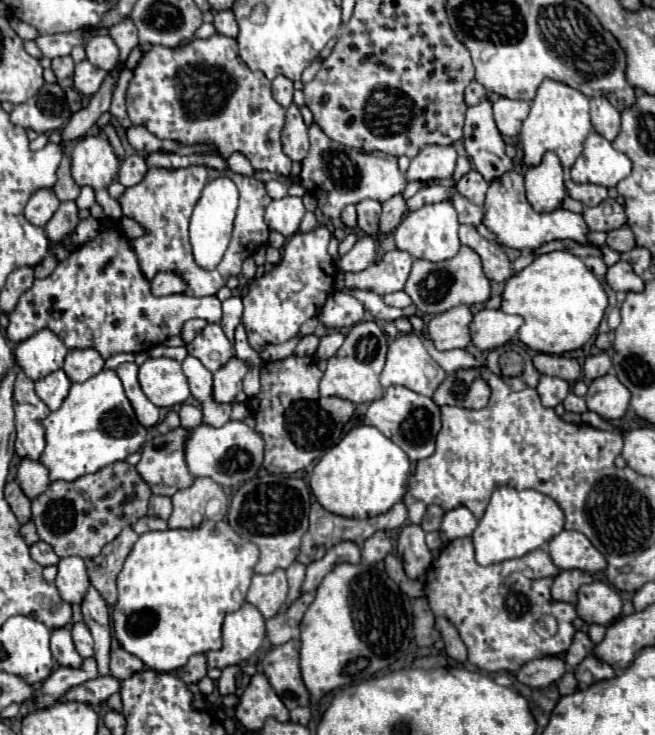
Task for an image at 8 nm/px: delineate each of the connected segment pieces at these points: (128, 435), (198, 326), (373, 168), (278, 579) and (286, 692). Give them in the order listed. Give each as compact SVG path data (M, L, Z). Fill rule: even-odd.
M103 369L85 383L73 383L63 405L49 413L45 419L47 445L39 461L49 467L51 481L75 481L139 451L145 437L147 429L137 421L135 411L123 391L121 379L115 371Z
M191 319L191 321L187 321L185 327L183 327L183 333L181 333L183 341L185 341L185 343L191 343L193 337L205 329L205 325L207 325L205 319Z
M315 123L309 127L311 149L303 159L303 171L299 175L301 185L317 199L321 213L329 219L339 217L341 209L349 203L357 205L363 199L387 201L393 195L403 193L407 179L397 167L397 157L383 153L365 153L361 149L339 145L331 141Z
M277 569L269 575L253 575L247 601L255 605L265 619L271 619L285 603L287 589L287 577L283 569Z
M291 639L273 647L261 661L263 673L289 711L301 705L309 705L309 691L299 671L299 649L301 643Z

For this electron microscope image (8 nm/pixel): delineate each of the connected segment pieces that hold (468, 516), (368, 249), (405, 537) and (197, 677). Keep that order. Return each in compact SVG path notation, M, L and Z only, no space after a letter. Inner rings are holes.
M457 507L453 511L447 511L441 523L441 539L447 545L453 539L459 537L471 537L471 533L477 527L477 519L467 507Z
M365 235L355 243L355 247L347 255L339 259L339 267L347 273L357 273L365 271L373 261L375 261L375 243L369 235Z
M405 525L397 541L397 553L403 559L405 573L417 579L431 565L431 551L425 545L425 533L419 525Z
M193 655L189 663L181 669L181 679L185 683L199 683L207 675L207 659L205 655Z

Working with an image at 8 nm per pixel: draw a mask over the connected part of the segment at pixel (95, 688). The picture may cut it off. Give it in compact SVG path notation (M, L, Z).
M111 675L107 677L97 677L93 681L85 681L73 689L69 689L59 703L67 703L67 701L79 701L79 703L89 703L89 705L97 705L103 703L109 695L117 693L121 687L121 683L117 679L113 679Z

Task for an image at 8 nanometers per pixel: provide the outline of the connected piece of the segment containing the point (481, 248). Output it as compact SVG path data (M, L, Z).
M461 225L459 227L459 239L463 245L471 247L481 257L483 271L491 281L503 283L513 275L511 263L503 251L503 247L499 243L483 239L473 225Z

